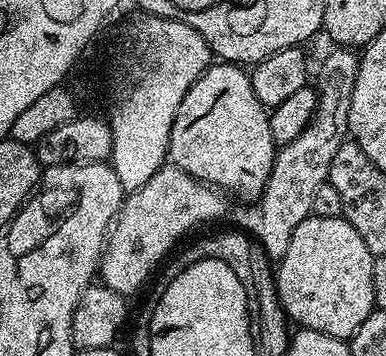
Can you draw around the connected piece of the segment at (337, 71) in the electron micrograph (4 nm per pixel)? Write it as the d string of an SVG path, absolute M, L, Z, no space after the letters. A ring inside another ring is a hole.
M335 46L330 50L334 51L327 53L326 60L323 61L322 68L318 71L316 113L308 125L308 129L304 129L304 133L300 133L300 137L296 137L296 141L277 148L272 173L268 177L266 188L262 190L261 199L256 203L258 216L254 219L252 235L261 254L263 251L271 261L282 259L284 253L288 253L288 244L292 241L292 233L296 233L296 225L300 225L300 221L310 218L312 214L310 206L316 189L320 189L320 185L329 180L332 157L336 157L336 149L340 149L340 145L347 142L348 139L348 108L352 106L352 89L356 89L359 56L348 47Z

